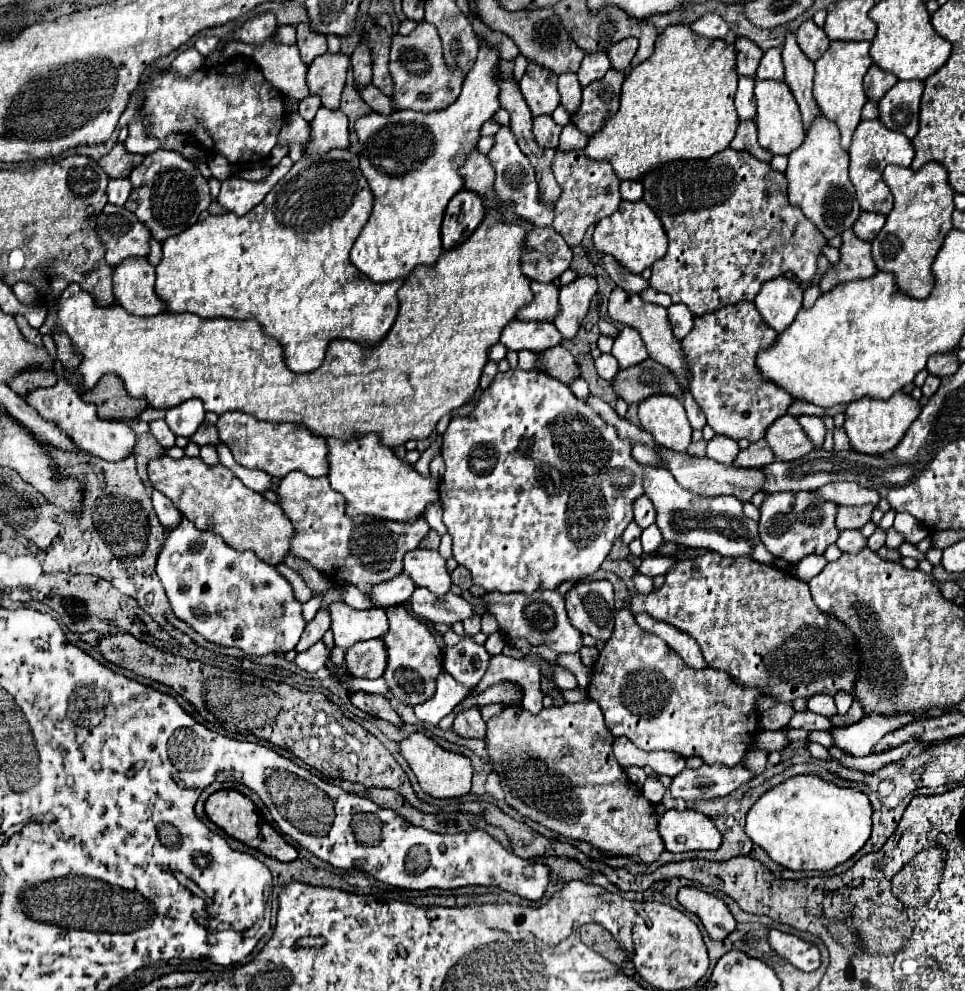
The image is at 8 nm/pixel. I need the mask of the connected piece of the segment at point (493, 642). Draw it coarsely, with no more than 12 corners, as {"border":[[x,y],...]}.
{"border":[[500,632],[490,634],[484,648],[492,656],[502,654],[506,638]]}

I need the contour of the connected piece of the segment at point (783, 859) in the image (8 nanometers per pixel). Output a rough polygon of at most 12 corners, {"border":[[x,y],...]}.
{"border":[[800,774],[746,814],[788,870],[830,870],[872,828],[868,796]]}

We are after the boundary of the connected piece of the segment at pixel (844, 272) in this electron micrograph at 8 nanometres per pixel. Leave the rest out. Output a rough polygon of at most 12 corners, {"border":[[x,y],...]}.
{"border":[[842,234],[840,260],[820,280],[820,292],[840,282],[870,278],[878,272],[870,242]]}

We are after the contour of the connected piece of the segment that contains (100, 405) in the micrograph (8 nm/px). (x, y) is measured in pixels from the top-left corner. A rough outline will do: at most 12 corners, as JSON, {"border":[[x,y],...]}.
{"border":[[104,376],[82,400],[104,420],[134,420],[146,400],[128,396],[118,376]]}

